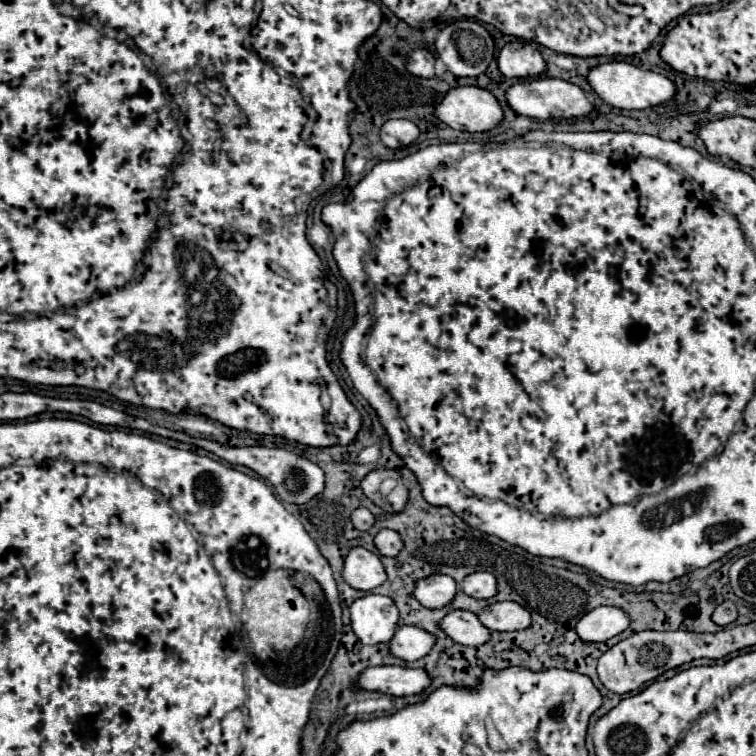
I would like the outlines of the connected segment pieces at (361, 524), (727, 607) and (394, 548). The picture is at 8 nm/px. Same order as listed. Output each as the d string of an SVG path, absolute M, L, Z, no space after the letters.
M359 507L359 509L355 509L355 511L353 511L351 521L353 521L353 525L355 525L359 531L367 531L367 529L371 529L371 527L373 527L375 517L373 517L373 513L371 513L369 509Z
M723 601L723 603L715 609L715 613L713 613L713 621L715 621L717 625L721 625L721 627L733 623L735 619L737 619L737 607L735 607L733 601Z
M383 529L377 533L375 537L375 547L379 549L381 555L387 555L387 557L397 557L397 553L403 549L403 539L397 531L393 529Z

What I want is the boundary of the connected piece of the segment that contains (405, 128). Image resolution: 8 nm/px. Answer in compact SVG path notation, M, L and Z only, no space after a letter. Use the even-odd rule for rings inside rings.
M391 119L381 127L381 141L389 149L411 145L419 137L419 127L407 119Z

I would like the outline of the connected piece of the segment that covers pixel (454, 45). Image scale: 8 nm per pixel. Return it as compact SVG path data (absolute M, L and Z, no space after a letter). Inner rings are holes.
M457 19L451 21L439 35L437 43L435 43L437 55L439 59L447 65L447 69L455 75L455 77L477 77L481 73L487 71L489 63L495 57L495 43L493 37L489 35L489 31L473 21L473 19Z

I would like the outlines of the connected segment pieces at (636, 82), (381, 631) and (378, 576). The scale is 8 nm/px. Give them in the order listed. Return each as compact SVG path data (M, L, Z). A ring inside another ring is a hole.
M613 61L613 63L603 63L599 67L593 67L589 71L589 83L595 89L595 93L609 105L617 109L649 109L657 105L665 105L675 99L677 95L677 85L653 71L643 71L635 65L623 63L623 61Z
M367 593L353 601L351 625L361 643L387 643L399 627L399 609L391 597Z
M353 547L345 559L343 577L353 589L371 591L385 583L387 573L381 559L375 553L363 547Z

